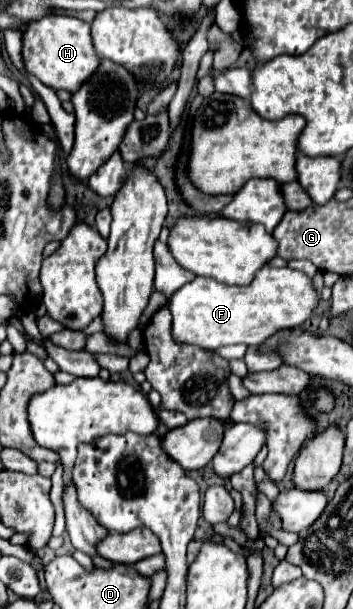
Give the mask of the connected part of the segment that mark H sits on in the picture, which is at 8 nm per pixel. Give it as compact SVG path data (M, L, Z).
M48 16L30 24L22 36L22 56L30 74L38 76L54 90L62 88L72 94L80 90L80 86L86 84L100 66L100 56L92 46L90 22L72 16Z

